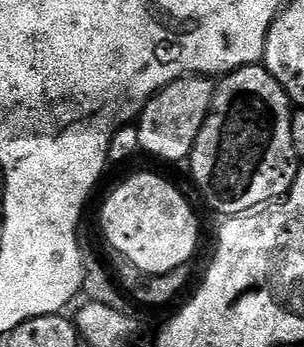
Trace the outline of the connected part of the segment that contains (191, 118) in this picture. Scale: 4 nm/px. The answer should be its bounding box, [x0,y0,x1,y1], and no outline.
[137,76,216,160]

